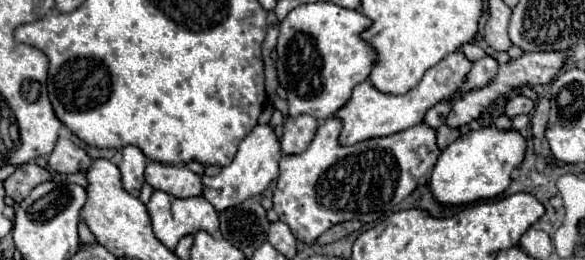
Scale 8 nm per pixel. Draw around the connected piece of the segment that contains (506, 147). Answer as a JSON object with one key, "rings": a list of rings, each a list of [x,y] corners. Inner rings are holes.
{"rings":[[[483,127],[469,131],[457,141],[447,145],[429,177],[431,197],[441,207],[465,205],[479,199],[493,199],[501,195],[511,183],[511,171],[525,159],[525,137],[517,131],[499,131],[495,127]]]}

